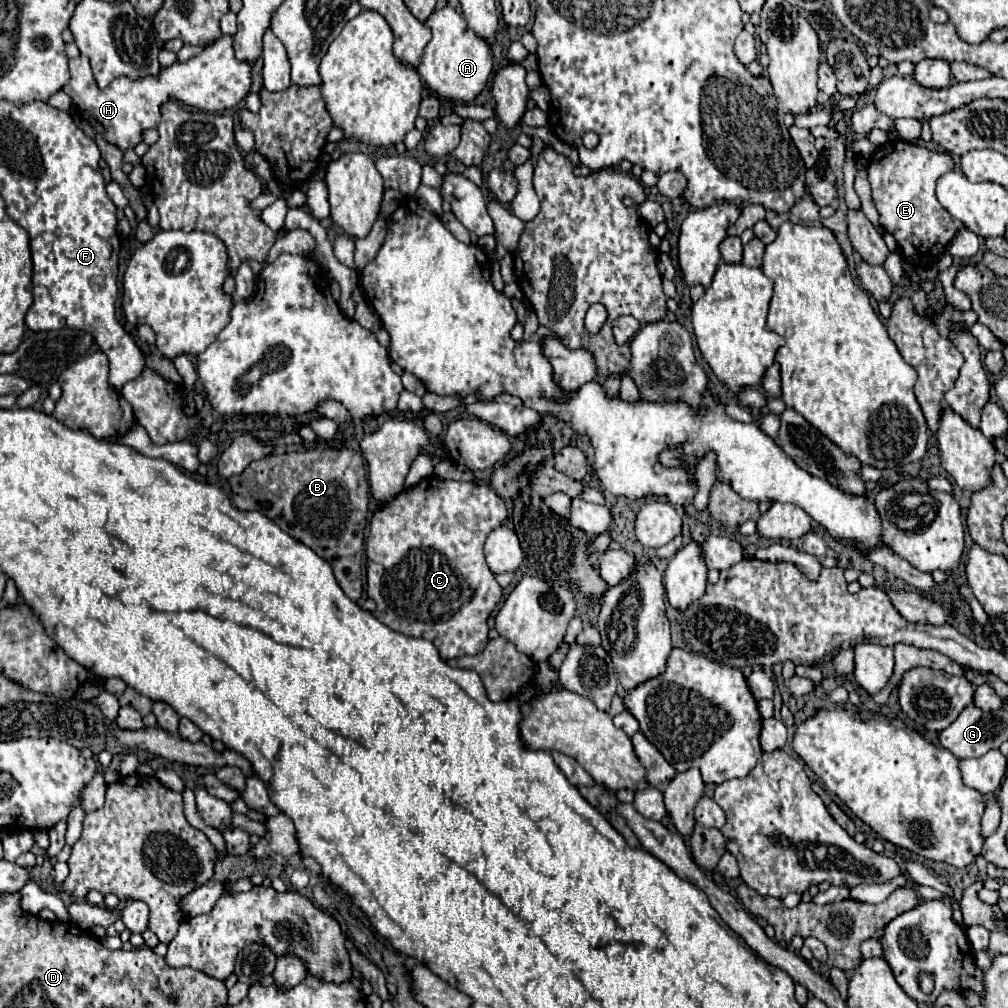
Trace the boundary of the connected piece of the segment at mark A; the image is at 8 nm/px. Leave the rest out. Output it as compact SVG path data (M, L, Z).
M441 8L431 14L427 20L427 26L433 32L431 42L425 46L423 52L423 62L419 66L419 76L423 82L433 88L437 94L449 98L449 100L463 100L469 102L473 100L483 86L489 80L489 74L493 70L493 60L491 60L491 46L475 34L463 20L459 12L453 8Z

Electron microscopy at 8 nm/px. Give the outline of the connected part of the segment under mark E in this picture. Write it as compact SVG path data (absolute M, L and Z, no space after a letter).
M891 140L879 146L867 166L879 222L895 236L901 256L917 268L933 264L937 256L947 250L959 228L963 228L963 224L955 220L935 198L935 182L949 170L953 170L949 154L931 152L905 140Z

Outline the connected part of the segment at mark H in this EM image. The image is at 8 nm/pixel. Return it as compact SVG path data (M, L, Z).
M231 36L217 38L213 44L205 46L199 56L193 56L187 62L175 62L161 68L157 76L143 76L139 80L119 76L105 90L95 84L85 56L69 60L69 70L71 80L63 86L63 92L73 100L73 106L79 110L83 120L87 120L109 144L115 144L121 150L135 148L143 140L145 130L159 126L161 106L169 98L203 112L223 112L235 108L247 96L251 86L251 66L235 60Z

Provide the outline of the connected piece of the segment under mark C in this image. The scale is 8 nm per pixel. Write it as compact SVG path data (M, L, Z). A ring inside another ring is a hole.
M429 476L415 488L401 492L397 498L379 508L369 526L365 542L367 552L367 596L377 604L375 618L391 630L425 638L433 642L441 660L475 656L489 642L487 618L501 600L503 588L489 570L483 544L487 534L501 526L507 518L507 508L491 486L475 486L471 482L439 480Z

